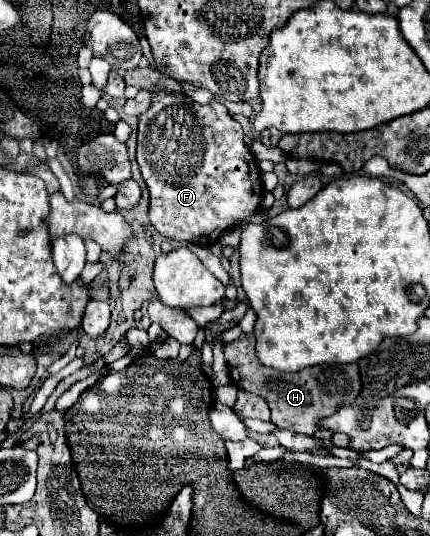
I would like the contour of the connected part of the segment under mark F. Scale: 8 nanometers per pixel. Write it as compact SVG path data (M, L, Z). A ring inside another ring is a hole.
M155 91L151 107L139 117L137 163L149 189L149 221L163 237L173 241L211 247L221 233L235 227L241 219L251 217L263 199L261 171L243 141L243 129L219 101L199 105L181 93Z

